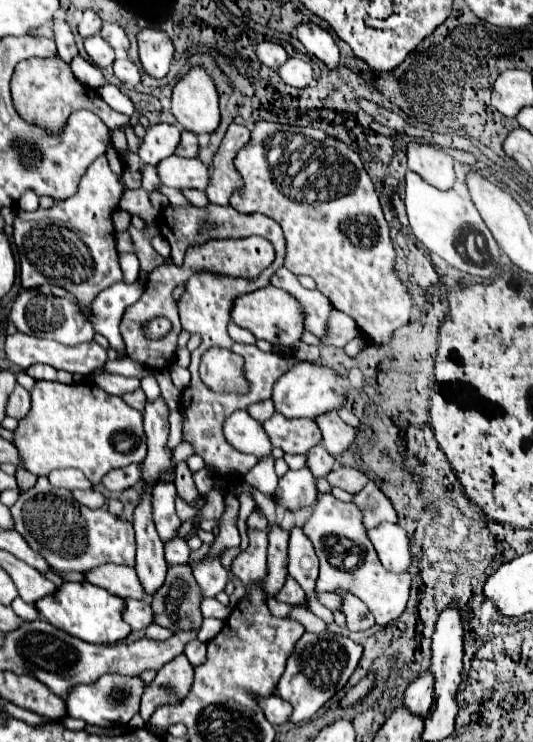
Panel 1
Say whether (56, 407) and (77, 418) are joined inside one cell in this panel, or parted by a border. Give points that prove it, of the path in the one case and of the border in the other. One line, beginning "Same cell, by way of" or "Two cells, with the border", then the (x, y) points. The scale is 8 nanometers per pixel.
Same cell, by way of (63, 420)

